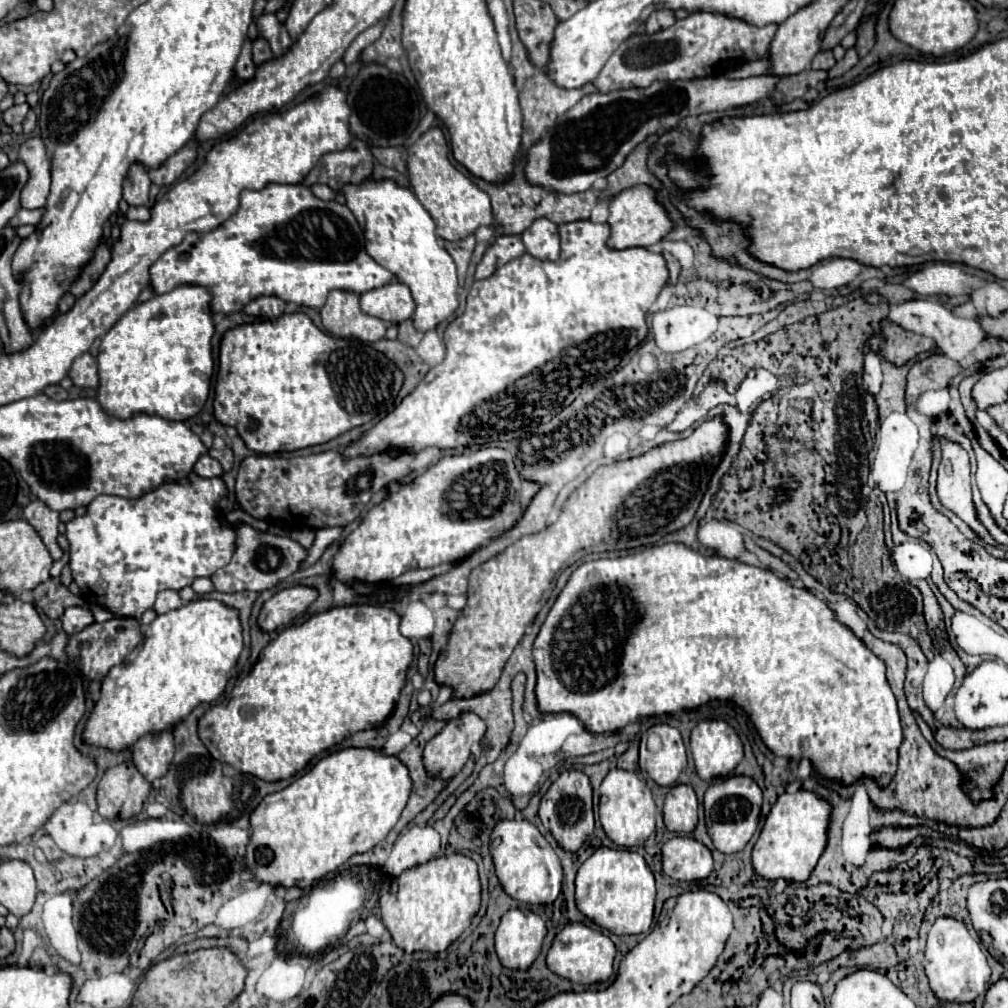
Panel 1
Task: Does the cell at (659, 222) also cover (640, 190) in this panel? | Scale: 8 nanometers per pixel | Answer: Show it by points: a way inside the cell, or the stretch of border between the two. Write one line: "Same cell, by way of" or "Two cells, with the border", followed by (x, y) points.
Same cell, by way of (648, 206)

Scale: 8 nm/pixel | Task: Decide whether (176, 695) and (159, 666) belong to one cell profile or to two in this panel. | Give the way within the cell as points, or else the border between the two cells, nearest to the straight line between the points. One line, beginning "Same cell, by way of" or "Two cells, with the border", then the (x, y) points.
Same cell, by way of (173, 678)

